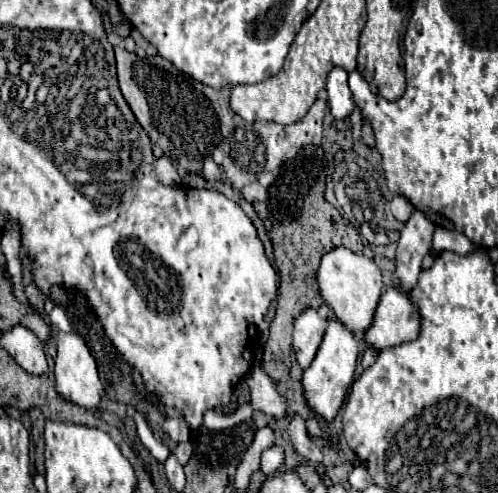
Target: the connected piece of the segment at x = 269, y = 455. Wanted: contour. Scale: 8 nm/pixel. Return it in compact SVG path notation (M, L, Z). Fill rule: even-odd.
M270 447L270 449L266 449L262 453L262 467L260 469L270 477L270 475L274 475L280 469L282 463L284 463L282 449L280 447Z

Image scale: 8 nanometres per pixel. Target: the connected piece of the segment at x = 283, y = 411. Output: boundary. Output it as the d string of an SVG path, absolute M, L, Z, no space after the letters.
M254 363L246 375L246 383L252 393L252 407L254 411L262 411L274 419L282 419L288 415L286 399L276 391L276 385L268 379L258 363Z

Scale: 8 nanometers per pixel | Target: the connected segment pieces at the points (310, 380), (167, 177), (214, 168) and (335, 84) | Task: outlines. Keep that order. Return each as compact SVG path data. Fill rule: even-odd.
M336 317L330 319L322 345L318 347L318 353L316 353L312 365L302 375L304 395L314 413L318 413L320 417L324 417L328 421L332 421L336 417L336 413L342 407L342 401L348 393L348 387L354 381L356 363L358 363L358 341L356 341L354 333L348 327L344 327L344 323L340 323L340 319L336 319Z
M162 155L160 159L156 159L156 163L154 163L154 173L156 173L158 181L164 183L164 185L182 185L180 175L176 173L174 165L170 163L170 159L168 159L166 155Z
M212 157L204 159L204 177L206 177L208 181L216 181L216 179L220 179L220 175L222 175L222 171L220 171L220 167L212 161Z
M334 67L328 75L328 105L336 119L344 119L354 109L354 99L348 87L348 73L342 67Z

